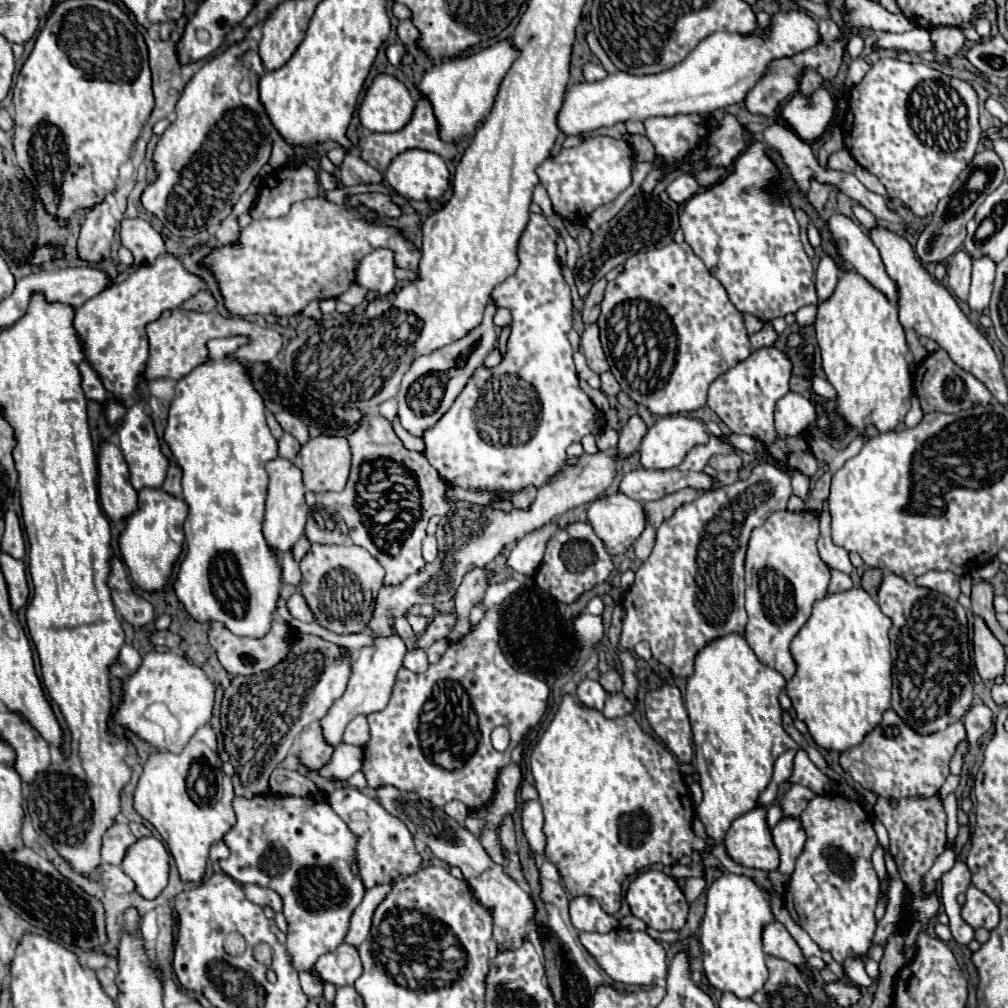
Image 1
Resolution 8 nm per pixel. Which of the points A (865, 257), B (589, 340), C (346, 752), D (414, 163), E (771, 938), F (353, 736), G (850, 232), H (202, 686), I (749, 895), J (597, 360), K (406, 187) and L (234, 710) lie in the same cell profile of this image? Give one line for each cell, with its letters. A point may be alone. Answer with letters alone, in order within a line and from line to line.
A G
B J
C
D K
E
F
H
I
L

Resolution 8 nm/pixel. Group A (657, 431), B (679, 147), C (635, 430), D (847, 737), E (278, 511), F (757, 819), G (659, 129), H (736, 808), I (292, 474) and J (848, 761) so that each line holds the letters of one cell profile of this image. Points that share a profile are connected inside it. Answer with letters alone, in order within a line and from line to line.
A
B G
C
D
E I
F
H
J

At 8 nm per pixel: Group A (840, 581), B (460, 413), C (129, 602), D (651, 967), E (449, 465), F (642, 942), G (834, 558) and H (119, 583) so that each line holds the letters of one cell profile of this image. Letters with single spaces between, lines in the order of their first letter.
A
B E
C H
D F
G

